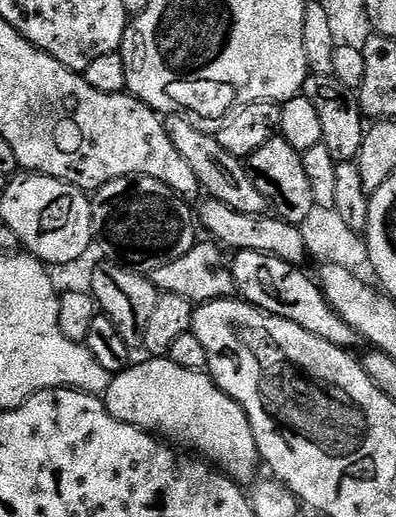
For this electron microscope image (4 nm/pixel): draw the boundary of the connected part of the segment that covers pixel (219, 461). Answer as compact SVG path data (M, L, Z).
M151 356L146 360L150 361L142 361L139 365L138 362L131 364L123 373L111 376L110 386L104 394L106 410L126 425L144 429L183 450L193 451L199 458L205 459L239 483L252 480L258 473L258 465L260 469L260 458L254 432L248 423L248 415L240 408L238 402L233 401L215 383L214 378L205 372L184 371L184 367L176 367L176 363L172 363L169 356Z

